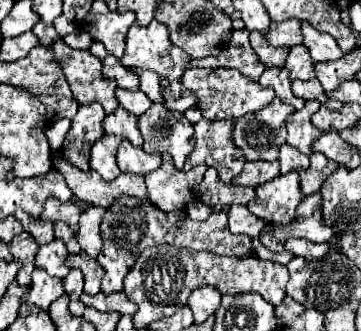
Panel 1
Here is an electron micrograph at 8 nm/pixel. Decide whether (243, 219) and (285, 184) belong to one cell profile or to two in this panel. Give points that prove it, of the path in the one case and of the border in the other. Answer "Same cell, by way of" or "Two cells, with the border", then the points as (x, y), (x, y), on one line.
Two cells, with the border (246, 205), (246, 207), (248, 207), (248, 209), (254, 215), (256, 215), (256, 217), (263, 219), (267, 224)

